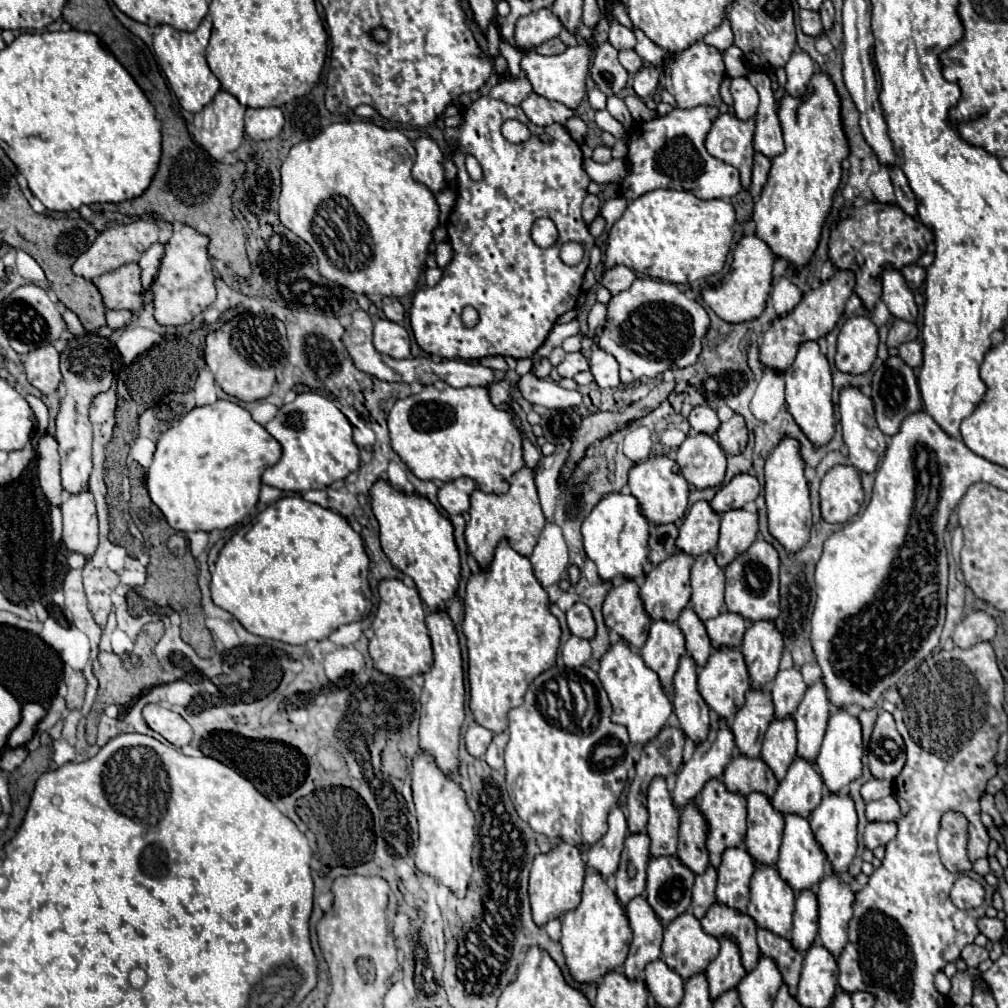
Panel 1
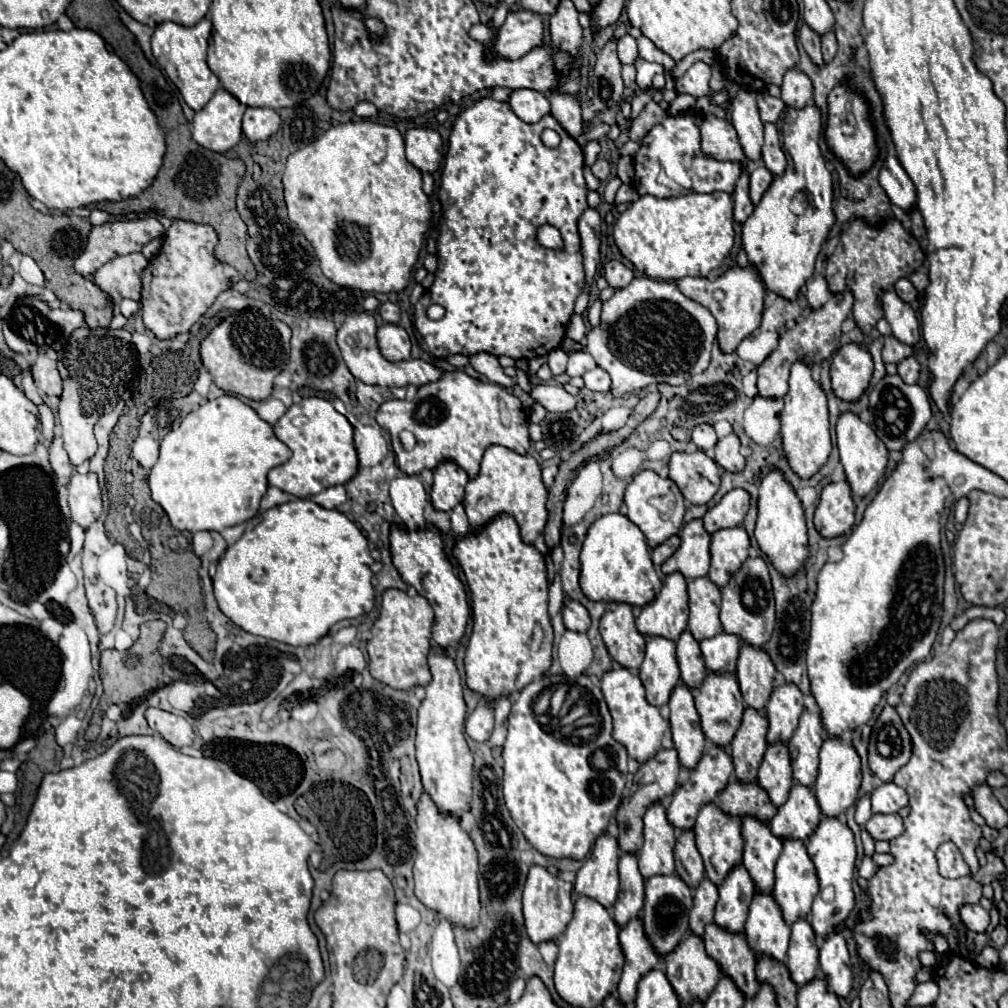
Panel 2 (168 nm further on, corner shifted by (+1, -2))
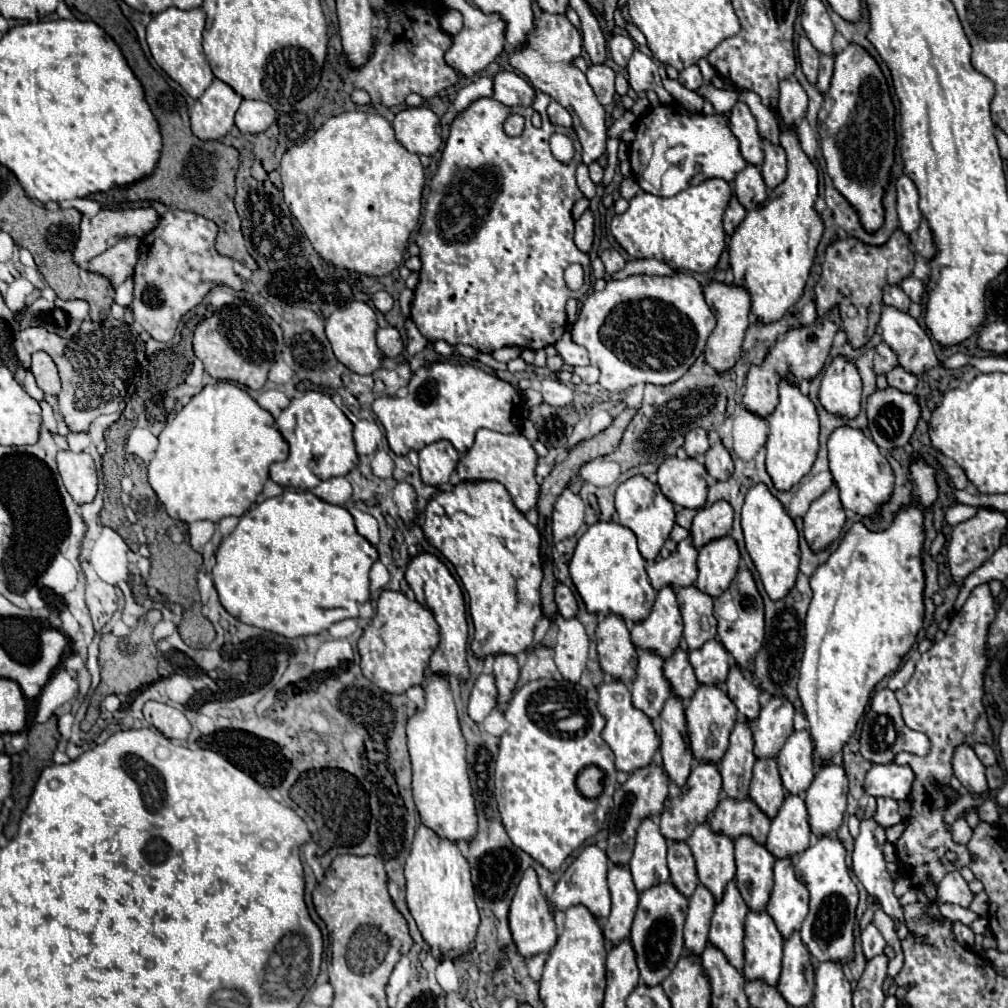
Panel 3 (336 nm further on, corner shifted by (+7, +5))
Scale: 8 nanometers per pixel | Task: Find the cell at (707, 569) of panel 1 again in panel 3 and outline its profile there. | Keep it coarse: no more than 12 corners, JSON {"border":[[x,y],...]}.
{"border":[[675,588],[689,650],[717,638],[713,598]]}

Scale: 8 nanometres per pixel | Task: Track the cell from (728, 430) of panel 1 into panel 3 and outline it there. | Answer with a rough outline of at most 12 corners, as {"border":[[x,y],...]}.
{"border":[[721,442],[707,450],[705,468],[715,480],[733,474],[733,460]]}

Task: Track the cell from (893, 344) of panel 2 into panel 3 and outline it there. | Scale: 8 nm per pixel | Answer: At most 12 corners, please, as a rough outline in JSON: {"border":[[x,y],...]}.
{"border":[[883,342],[875,348],[873,370],[887,374],[897,366],[897,356]]}

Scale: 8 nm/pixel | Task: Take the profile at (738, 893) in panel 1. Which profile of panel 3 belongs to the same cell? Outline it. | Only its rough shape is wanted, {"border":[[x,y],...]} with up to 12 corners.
{"border":[[735,882],[715,906],[709,942],[743,972],[745,906]]}

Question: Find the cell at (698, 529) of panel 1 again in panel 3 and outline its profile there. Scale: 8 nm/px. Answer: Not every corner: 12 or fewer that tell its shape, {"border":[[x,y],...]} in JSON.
{"border":[[691,538],[647,566],[653,590],[691,586],[697,550]]}

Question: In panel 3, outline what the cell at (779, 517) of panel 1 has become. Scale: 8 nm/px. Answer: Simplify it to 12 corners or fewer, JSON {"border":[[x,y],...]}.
{"border":[[757,484],[741,510],[745,548],[773,602],[799,574],[799,534]]}

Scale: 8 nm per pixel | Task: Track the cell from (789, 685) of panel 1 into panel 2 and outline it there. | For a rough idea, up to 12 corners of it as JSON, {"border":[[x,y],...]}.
{"border":[[783,683],[765,707],[767,739],[787,743],[805,709],[795,683]]}

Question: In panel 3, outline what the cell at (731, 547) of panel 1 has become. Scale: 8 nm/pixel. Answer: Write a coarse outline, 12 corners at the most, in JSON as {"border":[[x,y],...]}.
{"border":[[725,536],[699,550],[695,586],[721,596],[735,578],[741,556]]}

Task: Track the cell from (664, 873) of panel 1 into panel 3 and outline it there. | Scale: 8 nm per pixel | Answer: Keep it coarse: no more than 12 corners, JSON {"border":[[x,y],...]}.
{"border":[[641,892],[631,944],[645,986],[683,956],[687,898]]}

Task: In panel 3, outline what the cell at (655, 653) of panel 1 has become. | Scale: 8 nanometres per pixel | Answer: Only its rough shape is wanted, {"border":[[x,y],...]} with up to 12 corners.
{"border":[[639,650],[631,702],[651,720],[661,714],[671,686],[661,656]]}

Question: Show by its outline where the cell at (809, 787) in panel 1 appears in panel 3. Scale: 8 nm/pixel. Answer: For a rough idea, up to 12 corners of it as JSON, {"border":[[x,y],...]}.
{"border":[[789,794],[765,848],[793,860],[809,846],[803,798]]}

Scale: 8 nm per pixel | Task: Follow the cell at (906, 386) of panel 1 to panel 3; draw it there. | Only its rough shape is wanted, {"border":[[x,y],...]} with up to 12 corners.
{"border":[[875,390],[869,434],[881,450],[905,446],[919,420],[913,394]]}

